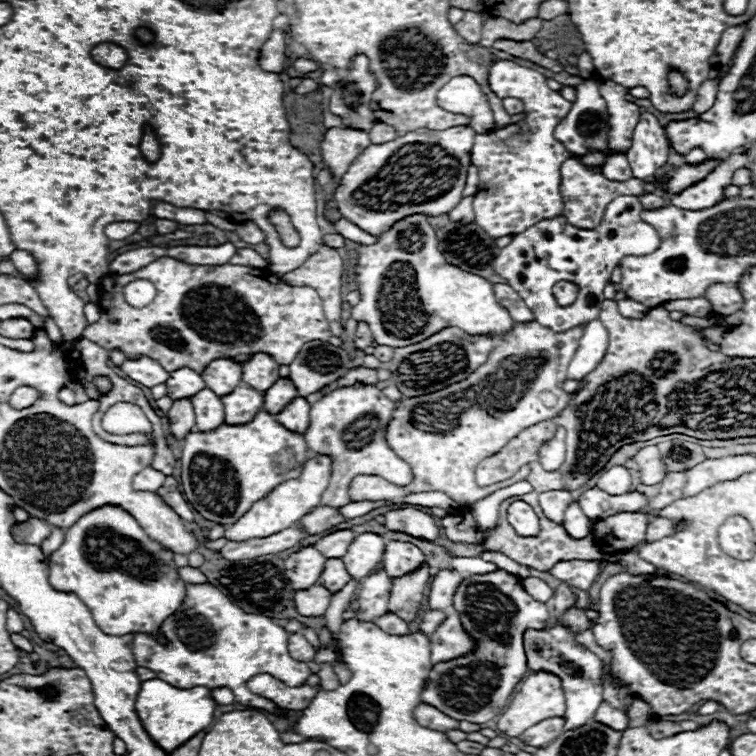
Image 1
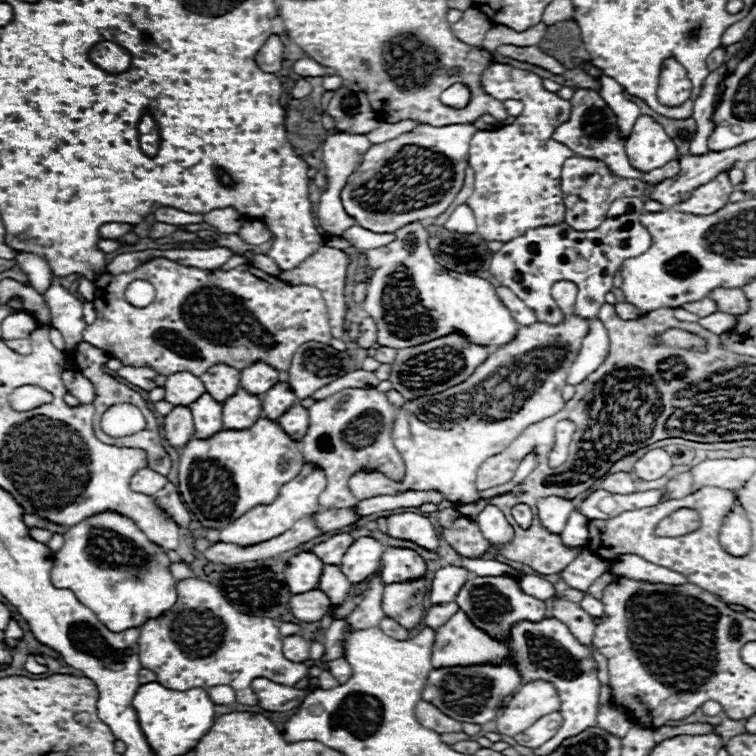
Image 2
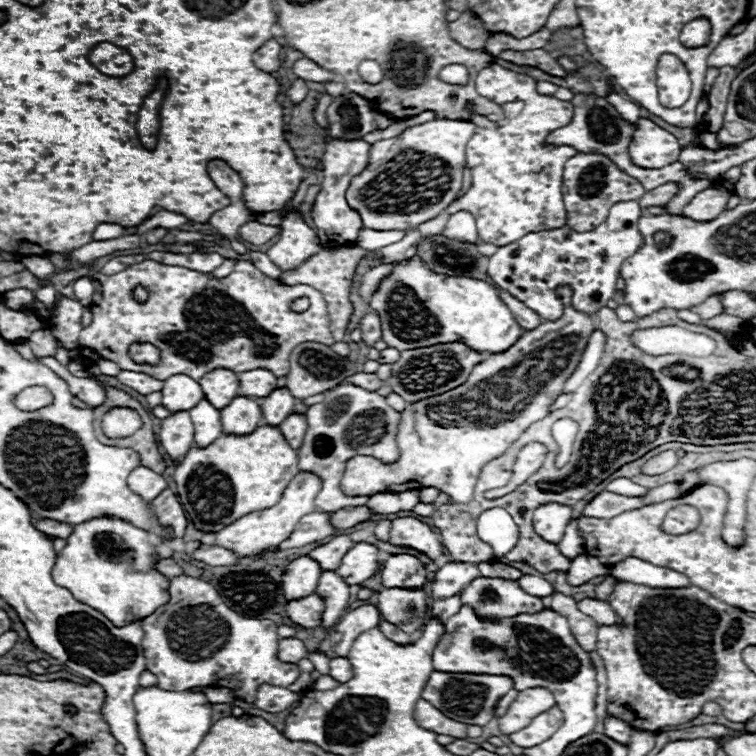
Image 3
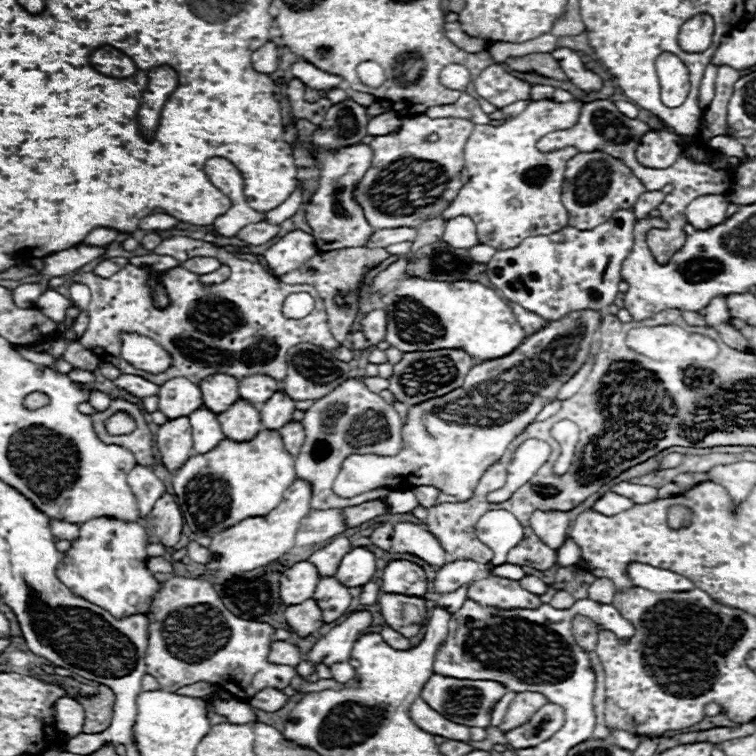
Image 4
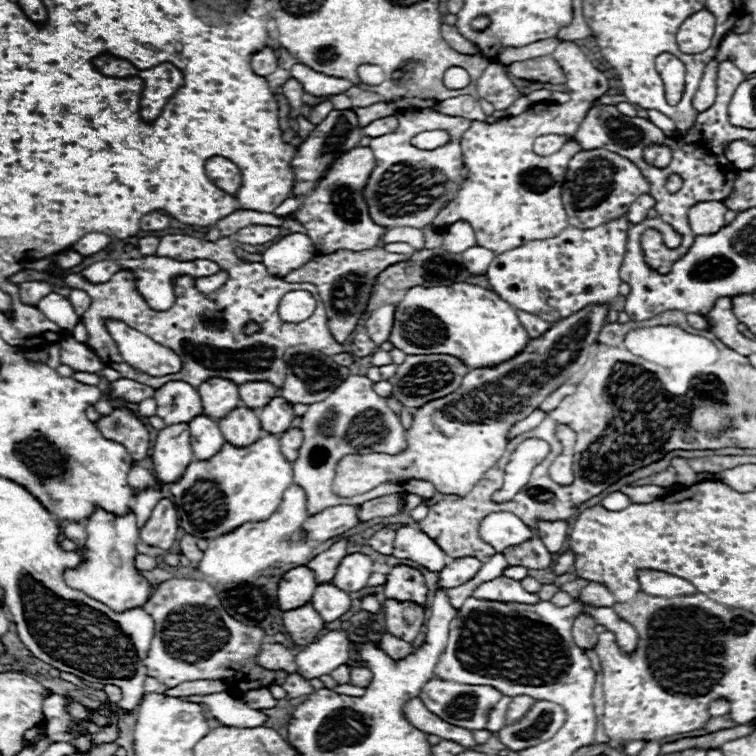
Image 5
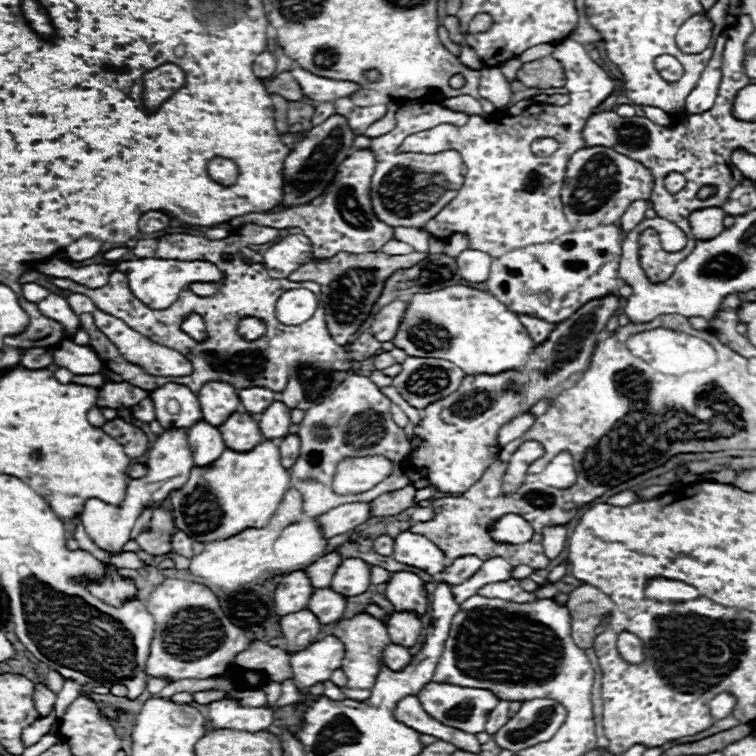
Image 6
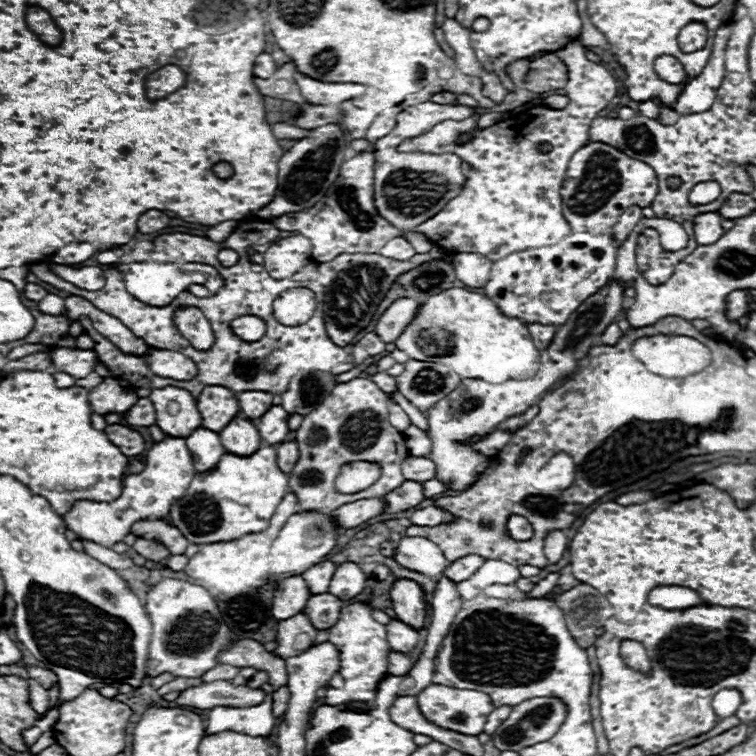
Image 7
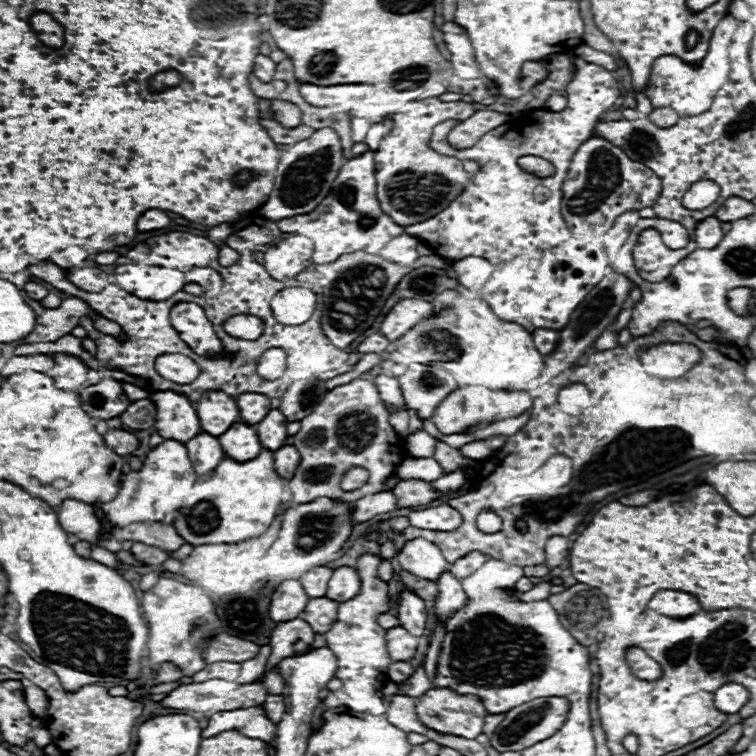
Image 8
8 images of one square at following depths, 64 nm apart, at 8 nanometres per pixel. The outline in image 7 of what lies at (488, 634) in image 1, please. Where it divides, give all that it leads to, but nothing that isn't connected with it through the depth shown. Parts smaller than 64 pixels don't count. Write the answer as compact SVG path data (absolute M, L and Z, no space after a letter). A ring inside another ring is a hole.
M510 584L510 586L488 586L484 590L486 596L492 596L492 598L504 598L504 600L526 600L526 592L518 590L516 584ZM430 684L416 698L418 698L418 706L420 706L422 714L430 722L434 722L442 728L448 728L448 730L456 730L460 734L470 734L470 736L478 736L480 732L484 732L486 718L494 710L494 704L488 694L480 694L476 690L458 690L458 688L442 686L442 684Z

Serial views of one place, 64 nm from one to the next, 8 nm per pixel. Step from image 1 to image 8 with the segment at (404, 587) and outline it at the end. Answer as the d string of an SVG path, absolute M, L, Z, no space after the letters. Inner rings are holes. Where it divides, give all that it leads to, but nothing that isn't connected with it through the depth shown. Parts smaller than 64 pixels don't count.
M394 626L386 632L386 646L388 646L388 654L390 654L392 662L410 660L416 652L418 638L414 638L406 628Z

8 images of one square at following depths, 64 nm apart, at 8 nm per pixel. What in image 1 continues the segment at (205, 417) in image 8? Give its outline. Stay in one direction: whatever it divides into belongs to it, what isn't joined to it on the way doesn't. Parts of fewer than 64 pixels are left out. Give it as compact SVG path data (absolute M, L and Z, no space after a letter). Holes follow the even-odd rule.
M218 358L210 362L210 366L202 372L202 378L206 386L218 396L230 394L230 390L234 390L242 382L242 364L230 358Z

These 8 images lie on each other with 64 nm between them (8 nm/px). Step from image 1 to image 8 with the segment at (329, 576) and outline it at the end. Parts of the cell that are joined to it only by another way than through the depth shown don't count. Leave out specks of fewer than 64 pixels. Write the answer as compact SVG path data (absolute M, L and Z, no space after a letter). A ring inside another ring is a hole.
M326 596L310 598L300 616L312 626L312 630L316 630L316 634L326 634L332 628L332 624L336 622L338 606L340 606L338 602L326 598Z

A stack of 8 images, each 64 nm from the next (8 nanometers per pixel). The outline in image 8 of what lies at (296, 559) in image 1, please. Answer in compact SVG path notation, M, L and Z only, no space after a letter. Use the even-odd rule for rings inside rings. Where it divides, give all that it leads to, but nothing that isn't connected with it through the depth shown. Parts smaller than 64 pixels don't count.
M284 580L272 594L270 618L274 622L292 620L298 614L302 614L308 600L310 598L306 596L306 592L298 580Z

